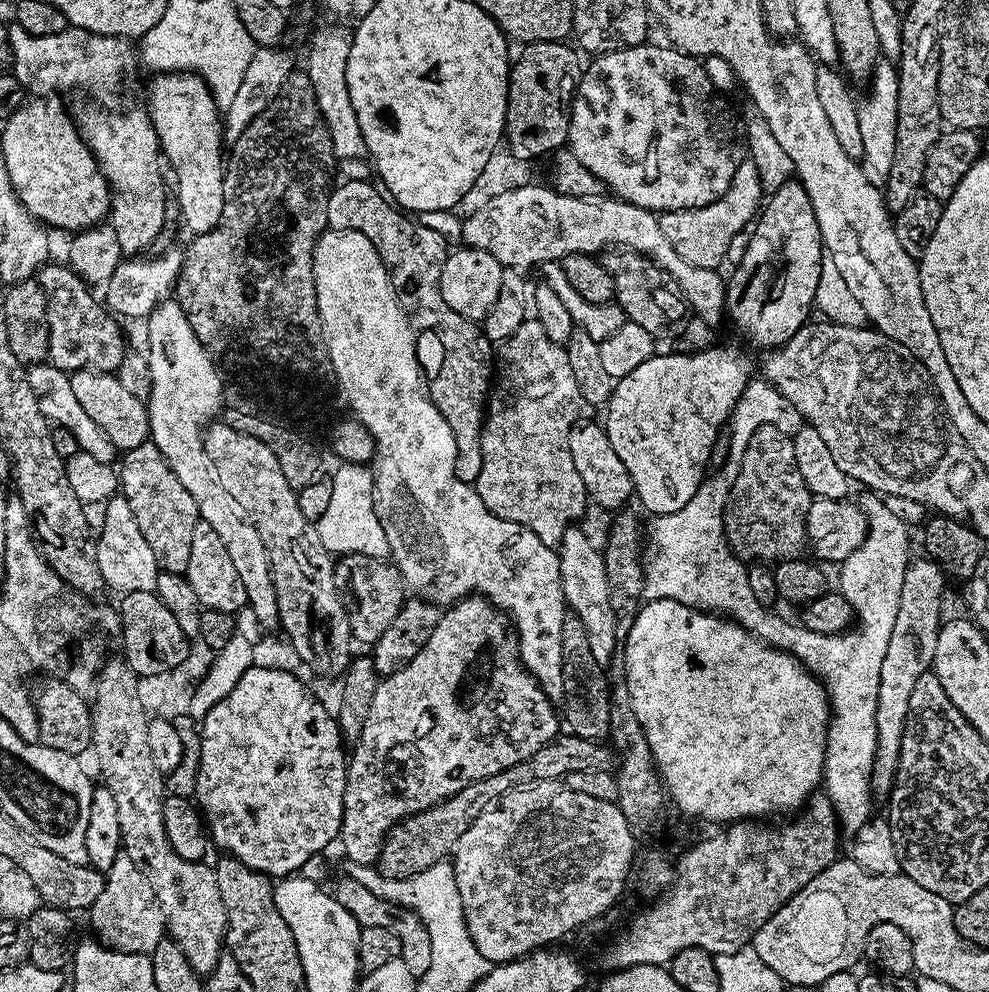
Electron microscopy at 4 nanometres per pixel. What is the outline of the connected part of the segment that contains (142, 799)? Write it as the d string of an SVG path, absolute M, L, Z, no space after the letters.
M117 658L117 660L109 659L107 663L100 669L99 675L95 679L94 693L96 697L91 697L90 700L90 711L92 714L92 747L91 752L98 756L98 762L100 763L100 777L103 787L110 790L110 794L114 794L114 803L118 805L118 826L120 827L120 842L122 845L123 855L129 856L135 864L138 865L140 871L147 876L150 886L154 890L154 898L158 898L158 906L162 910L164 915L164 927L167 935L172 939L175 944L182 950L182 954L186 954L186 962L190 962L190 966L201 974L207 974L214 970L215 964L219 960L221 953L225 951L226 945L224 942L224 932L228 929L228 911L226 906L222 902L222 894L218 892L218 882L216 881L215 871L211 867L207 868L207 863L194 861L187 861L180 857L178 853L172 849L170 842L168 841L166 834L166 826L164 825L164 802L166 799L166 780L165 777L158 770L158 766L154 766L154 757L150 755L150 745L146 730L148 729L148 721L150 714L146 709L143 708L142 703L138 698L138 677L133 672L132 667L128 665L123 659Z

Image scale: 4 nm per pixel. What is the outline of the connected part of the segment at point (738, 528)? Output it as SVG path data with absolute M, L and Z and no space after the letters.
M764 423L749 438L738 478L728 495L724 532L732 551L744 562L798 560L806 552L806 514L814 497L798 472L793 437L778 427Z

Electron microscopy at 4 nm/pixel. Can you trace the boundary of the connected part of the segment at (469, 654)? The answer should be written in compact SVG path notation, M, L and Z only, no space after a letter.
M465 598L451 605L441 615L438 626L434 626L434 630L428 633L426 646L418 650L418 654L409 664L403 665L388 675L392 676L386 677L385 675L379 681L377 692L374 694L374 702L371 703L370 714L367 715L361 736L351 749L350 759L346 764L348 777L344 791L344 813L340 823L338 844L344 847L344 852L348 855L346 858L348 864L375 865L384 845L384 837L401 820L415 815L416 812L425 812L428 808L435 807L436 804L450 799L474 782L490 778L523 760L529 760L534 754L538 754L538 750L542 750L551 740L555 740L558 735L556 712L552 709L547 694L540 689L540 684L536 681L537 677L528 671L520 659L520 638L513 621L487 598Z

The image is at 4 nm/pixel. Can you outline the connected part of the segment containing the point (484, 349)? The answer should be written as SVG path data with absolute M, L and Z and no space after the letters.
M348 180L345 184L337 183L328 194L328 214L326 224L329 229L337 228L338 230L354 230L366 234L366 238L370 238L370 242L378 250L378 254L382 258L382 262L388 268L388 277L392 279L392 289L396 292L396 303L404 309L405 316L410 318L410 323L415 329L416 337L416 357L420 360L420 366L423 375L426 377L426 391L434 402L436 409L442 414L442 418L446 418L446 422L450 426L450 434L454 434L454 446L456 447L456 477L464 484L475 485L476 479L482 471L482 442L480 434L483 430L486 405L489 401L490 385L494 380L494 348L483 331L473 321L462 318L462 314L454 314L454 310L450 310L450 306L446 306L446 302L440 293L440 279L442 278L442 266L446 262L450 248L444 245L444 240L432 228L427 228L424 224L415 224L411 215L405 214L375 183L367 184L364 180Z

